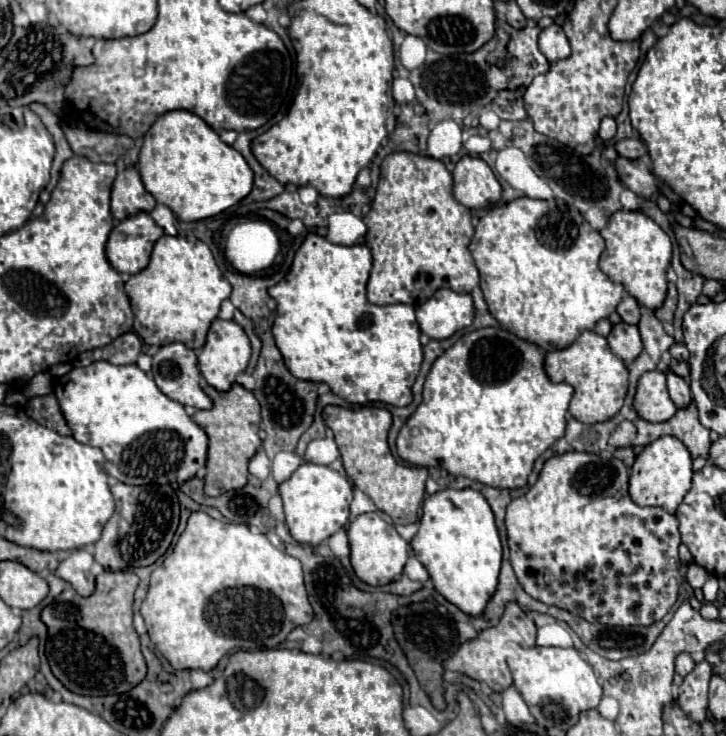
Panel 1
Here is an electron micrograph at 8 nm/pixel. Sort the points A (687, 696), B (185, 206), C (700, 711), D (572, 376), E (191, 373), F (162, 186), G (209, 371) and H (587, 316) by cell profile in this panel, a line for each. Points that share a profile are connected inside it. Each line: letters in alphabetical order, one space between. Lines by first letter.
A C
B F
D
E
G
H

